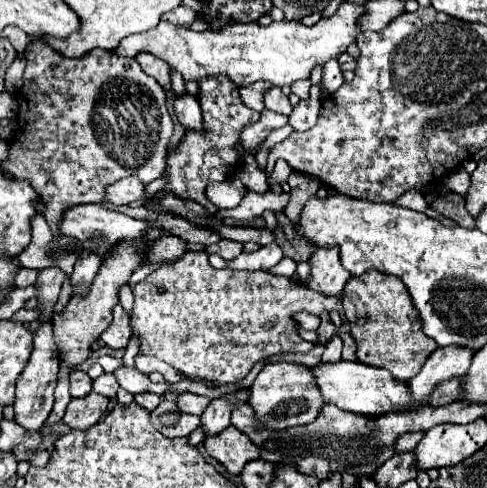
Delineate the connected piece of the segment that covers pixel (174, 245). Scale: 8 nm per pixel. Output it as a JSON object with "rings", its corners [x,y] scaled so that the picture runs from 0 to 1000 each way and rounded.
{"rings":[[[335,480],[322,496],[314,496],[302,508],[302,541],[310,537],[326,537],[326,533],[351,533],[351,529],[368,529],[372,520],[380,520],[380,496],[372,488],[363,488],[359,480]]]}

